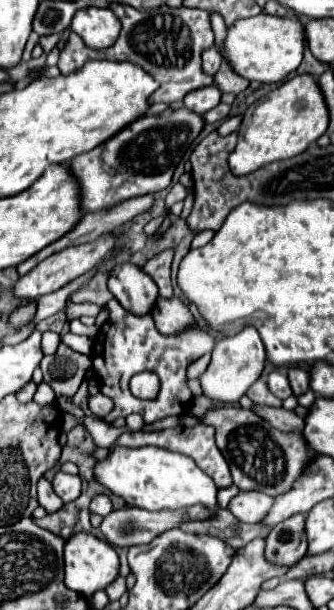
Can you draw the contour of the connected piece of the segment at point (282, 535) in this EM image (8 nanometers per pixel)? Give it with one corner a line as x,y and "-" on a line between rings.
295,514
279,522
267,536
267,560
279,566
293,566
307,554
305,514

